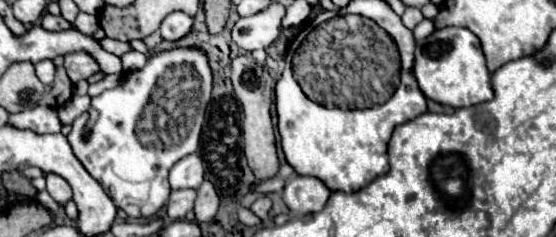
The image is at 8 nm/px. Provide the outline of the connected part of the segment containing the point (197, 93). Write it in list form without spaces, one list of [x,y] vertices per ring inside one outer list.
[[[195,47],[153,53],[143,69],[123,75],[123,83],[119,87],[107,89],[91,99],[91,107],[99,113],[99,117],[87,137],[85,125],[89,121],[89,113],[83,113],[73,121],[73,129],[67,139],[73,147],[75,157],[83,163],[89,175],[103,185],[113,203],[121,207],[129,217],[153,217],[167,203],[171,193],[171,187],[167,183],[169,169],[185,155],[199,149],[205,107],[211,97],[211,79],[213,77],[207,57]]]

